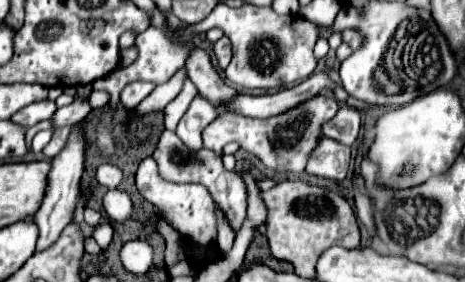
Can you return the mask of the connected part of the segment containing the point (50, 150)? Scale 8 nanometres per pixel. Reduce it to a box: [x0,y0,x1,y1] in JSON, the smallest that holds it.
[44,127,72,159]

